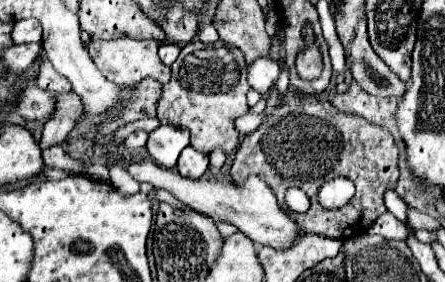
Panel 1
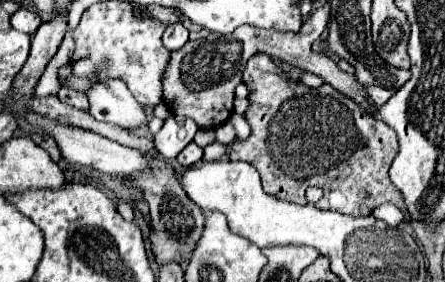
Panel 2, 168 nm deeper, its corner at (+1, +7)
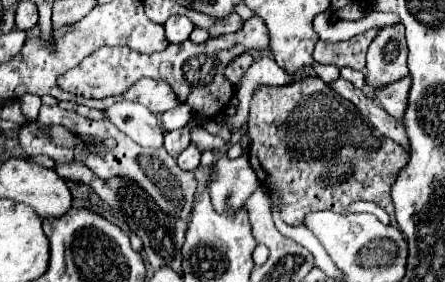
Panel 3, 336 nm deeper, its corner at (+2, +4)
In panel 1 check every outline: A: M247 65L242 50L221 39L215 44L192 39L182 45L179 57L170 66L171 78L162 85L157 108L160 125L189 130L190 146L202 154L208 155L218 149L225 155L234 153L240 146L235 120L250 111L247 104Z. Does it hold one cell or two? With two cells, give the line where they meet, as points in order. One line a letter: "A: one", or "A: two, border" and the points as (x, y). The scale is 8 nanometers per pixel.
A: one

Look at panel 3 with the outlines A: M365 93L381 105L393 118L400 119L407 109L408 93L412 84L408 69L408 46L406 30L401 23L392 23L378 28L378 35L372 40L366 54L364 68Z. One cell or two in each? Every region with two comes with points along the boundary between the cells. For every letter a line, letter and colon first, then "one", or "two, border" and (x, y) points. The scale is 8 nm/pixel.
A: two, border (409, 75), (407, 74), (402, 78), (380, 86), (372, 94), (374, 98)

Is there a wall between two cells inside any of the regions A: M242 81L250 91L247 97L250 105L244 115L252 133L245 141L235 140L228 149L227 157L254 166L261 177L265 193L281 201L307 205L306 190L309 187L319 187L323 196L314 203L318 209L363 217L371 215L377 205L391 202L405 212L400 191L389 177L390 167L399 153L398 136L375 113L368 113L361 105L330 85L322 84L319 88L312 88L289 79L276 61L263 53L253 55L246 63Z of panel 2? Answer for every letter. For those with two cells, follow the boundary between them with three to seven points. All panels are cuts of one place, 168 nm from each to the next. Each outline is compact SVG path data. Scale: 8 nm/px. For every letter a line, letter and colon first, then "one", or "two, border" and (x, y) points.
A: one

